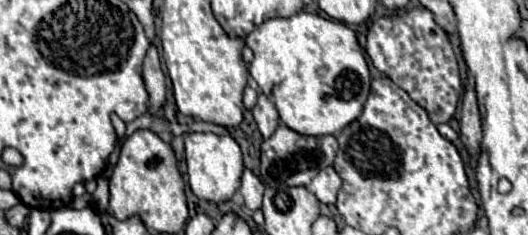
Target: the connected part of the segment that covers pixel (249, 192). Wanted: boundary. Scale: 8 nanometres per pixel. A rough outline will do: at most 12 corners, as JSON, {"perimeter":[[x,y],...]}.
{"perimeter":[[244,169],[240,193],[250,211],[262,207],[264,185]]}

